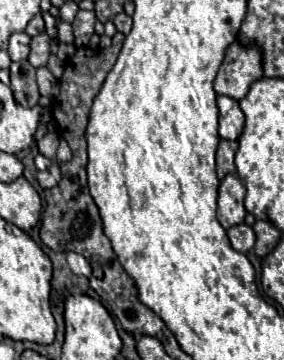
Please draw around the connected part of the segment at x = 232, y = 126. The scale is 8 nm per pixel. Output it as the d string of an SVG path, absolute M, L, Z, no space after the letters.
M220 95L216 99L218 109L220 109L220 137L236 141L244 129L244 113L238 105L236 99Z

